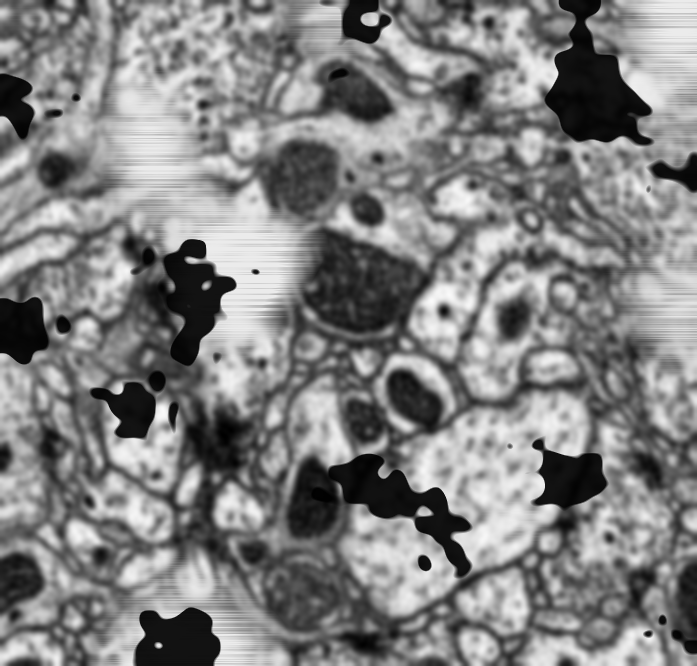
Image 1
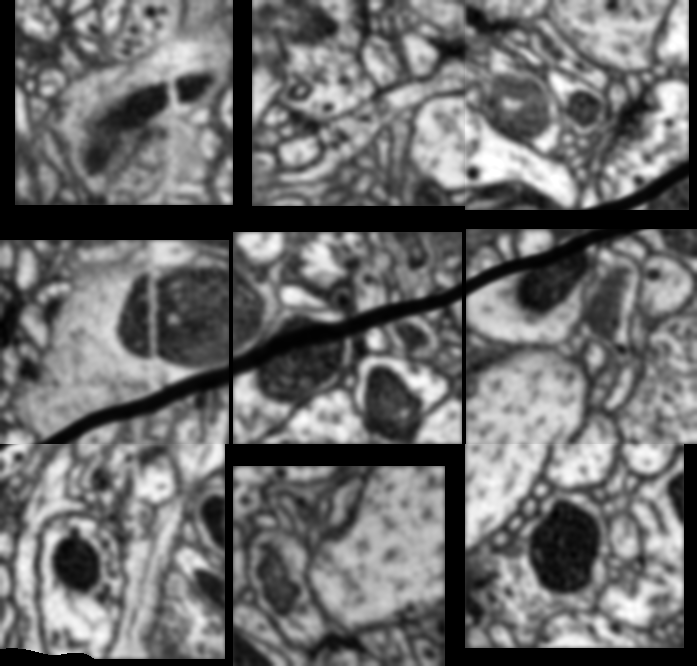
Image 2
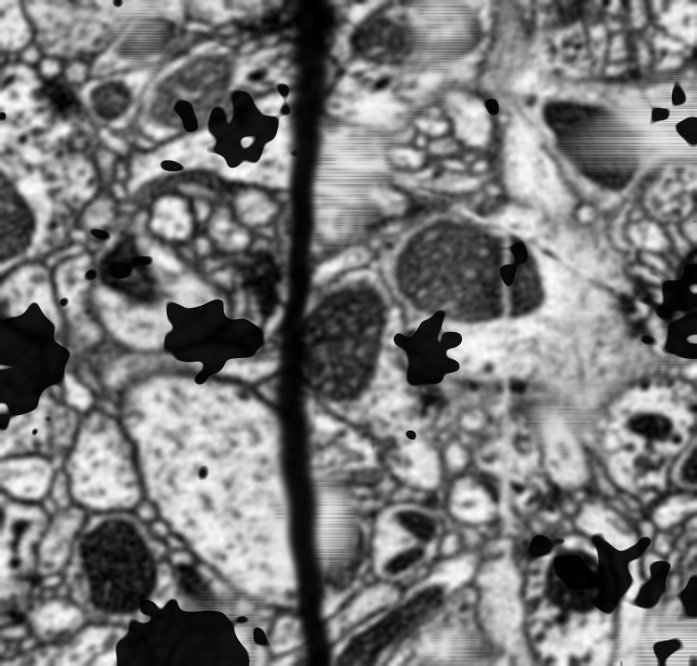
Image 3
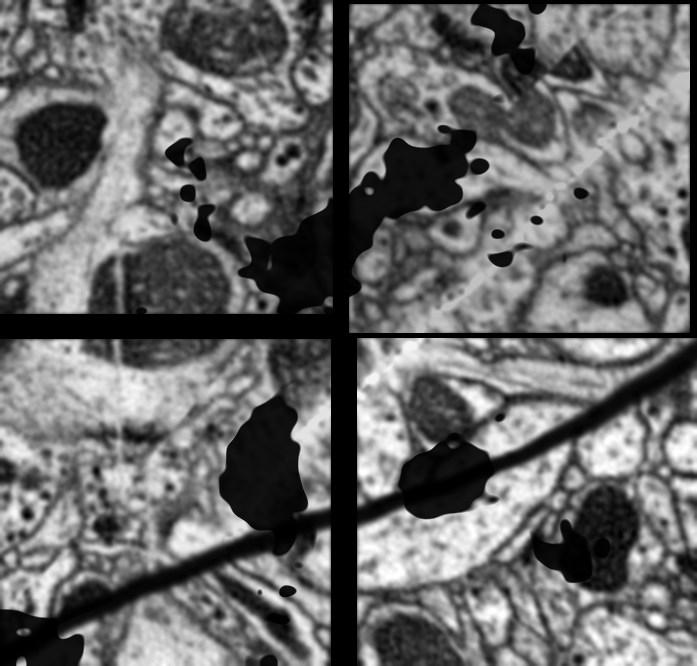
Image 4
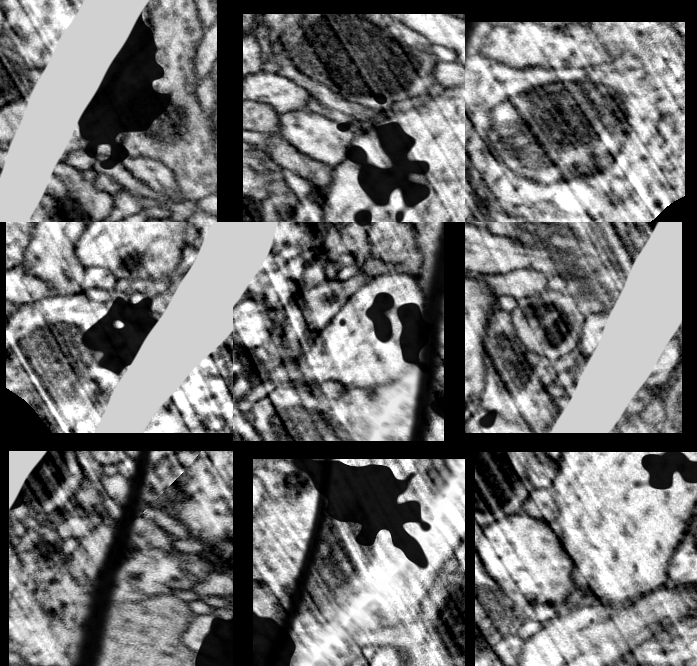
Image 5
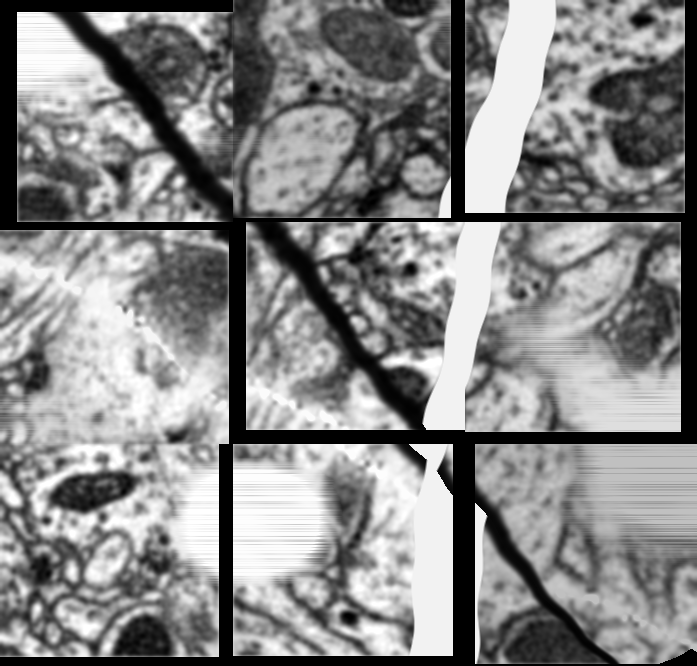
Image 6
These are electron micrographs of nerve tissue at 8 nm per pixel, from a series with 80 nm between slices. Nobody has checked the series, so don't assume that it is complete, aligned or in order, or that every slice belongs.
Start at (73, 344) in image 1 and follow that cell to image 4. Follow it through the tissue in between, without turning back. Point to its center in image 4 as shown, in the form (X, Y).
(316, 73)

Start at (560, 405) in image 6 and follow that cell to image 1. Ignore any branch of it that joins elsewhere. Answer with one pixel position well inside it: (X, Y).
(499, 602)

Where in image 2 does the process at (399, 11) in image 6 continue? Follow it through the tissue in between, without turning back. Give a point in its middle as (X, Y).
(545, 39)

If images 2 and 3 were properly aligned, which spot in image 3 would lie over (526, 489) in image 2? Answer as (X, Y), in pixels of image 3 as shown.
(158, 513)

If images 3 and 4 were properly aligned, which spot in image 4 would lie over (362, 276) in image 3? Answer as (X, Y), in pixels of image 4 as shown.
(262, 300)

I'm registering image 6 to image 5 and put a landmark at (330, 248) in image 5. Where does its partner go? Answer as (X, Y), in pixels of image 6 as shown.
(360, 232)

